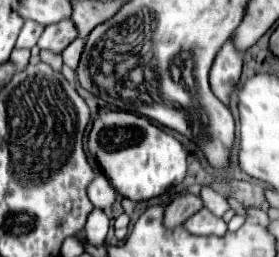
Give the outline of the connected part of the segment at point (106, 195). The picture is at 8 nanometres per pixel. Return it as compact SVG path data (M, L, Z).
M98 174L98 176L92 180L90 188L88 188L88 198L90 198L90 202L92 202L96 208L104 210L104 208L110 208L110 206L114 204L114 200L116 200L116 190L110 186L110 182L108 182L108 178L106 178L104 174Z

